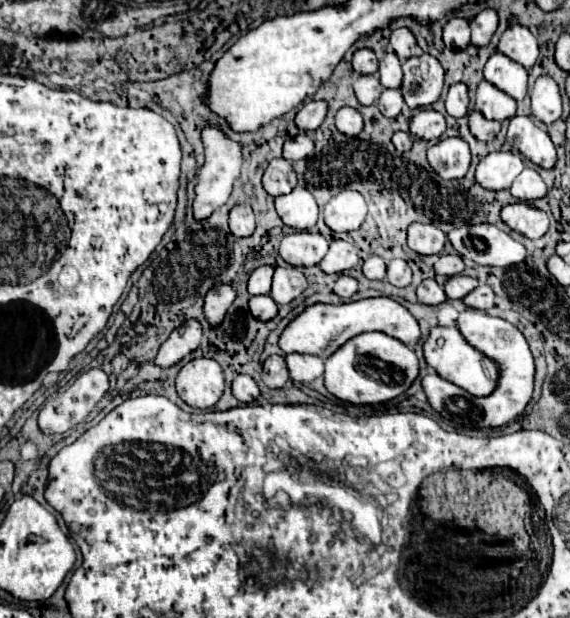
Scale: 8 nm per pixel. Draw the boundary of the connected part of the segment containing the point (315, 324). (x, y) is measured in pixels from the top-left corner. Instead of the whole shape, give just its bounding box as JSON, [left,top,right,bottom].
[279,297,421,359]

